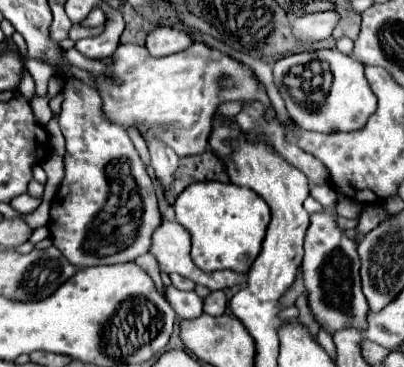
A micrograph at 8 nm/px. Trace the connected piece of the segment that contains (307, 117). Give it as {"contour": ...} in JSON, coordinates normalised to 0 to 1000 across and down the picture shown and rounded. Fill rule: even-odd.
{"contour":[[[797,134],[797,139],[772,139],[772,144],[733,144],[733,150],[713,150],[713,155],[698,155],[678,172],[678,226],[683,237],[693,243],[693,259],[703,264],[708,275],[708,297],[718,308],[718,324],[757,351],[757,357],[787,357],[787,362],[847,362],[847,357],[881,357],[891,346],[906,341],[911,319],[931,302],[931,270],[926,270],[926,253],[916,248],[911,226],[906,226],[906,210],[901,210],[901,177],[886,172],[881,161],[861,155],[861,150],[847,150],[842,139],[832,134]],[[772,166],[797,166],[812,177],[817,199],[822,199],[822,237],[817,237],[817,253],[802,275],[802,286],[787,297],[787,302],[757,302],[748,286],[728,281],[723,264],[713,259],[708,237],[698,232],[698,215],[703,204],[718,193],[718,183],[728,177],[748,177],[748,172],[772,172]]]}

